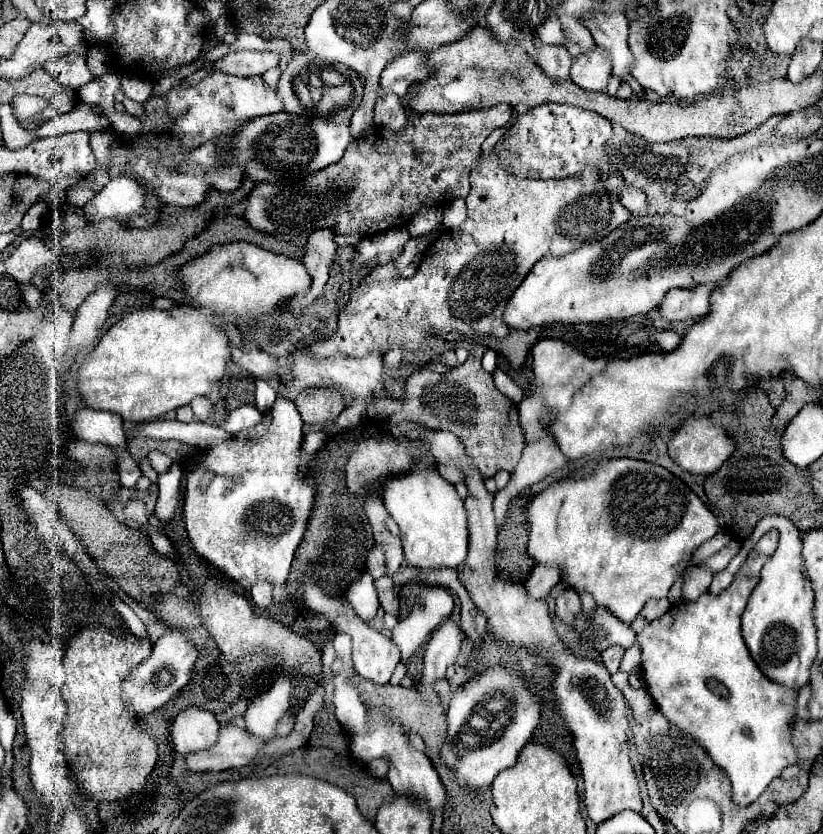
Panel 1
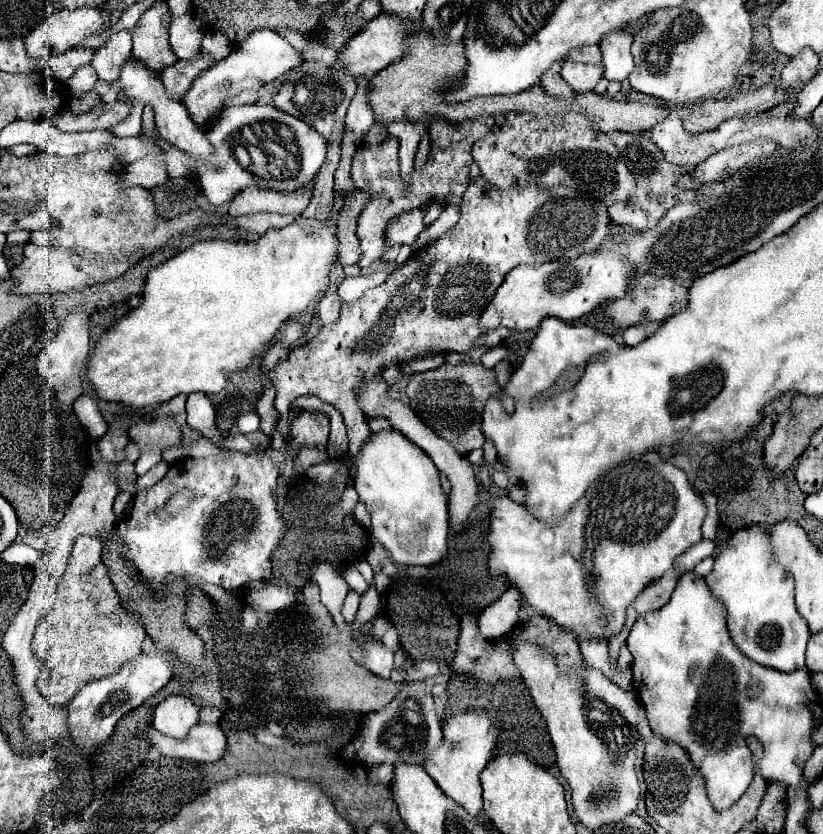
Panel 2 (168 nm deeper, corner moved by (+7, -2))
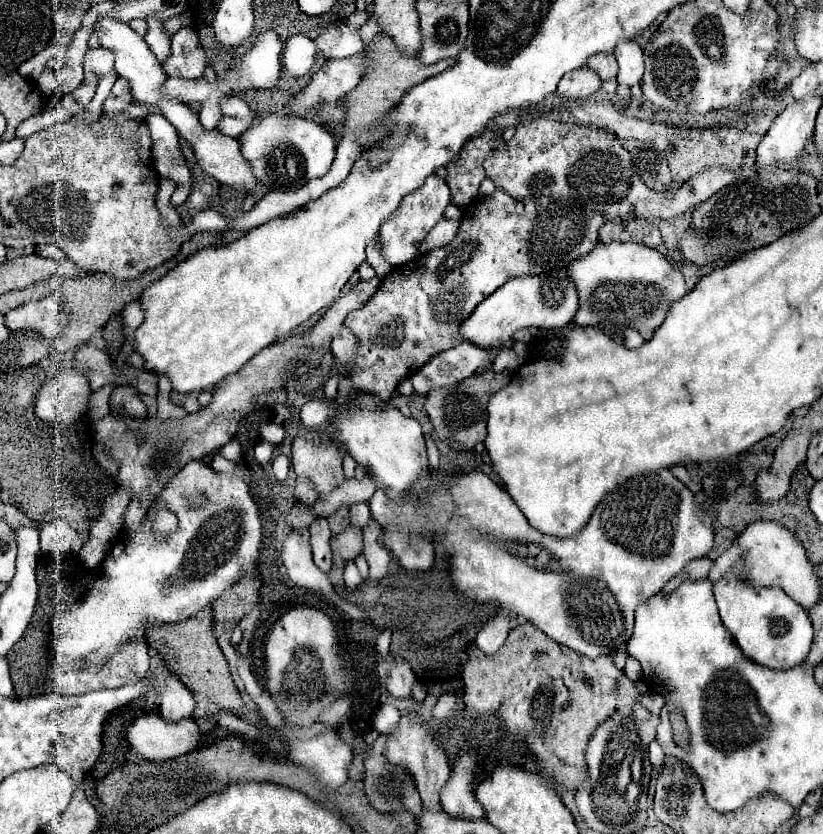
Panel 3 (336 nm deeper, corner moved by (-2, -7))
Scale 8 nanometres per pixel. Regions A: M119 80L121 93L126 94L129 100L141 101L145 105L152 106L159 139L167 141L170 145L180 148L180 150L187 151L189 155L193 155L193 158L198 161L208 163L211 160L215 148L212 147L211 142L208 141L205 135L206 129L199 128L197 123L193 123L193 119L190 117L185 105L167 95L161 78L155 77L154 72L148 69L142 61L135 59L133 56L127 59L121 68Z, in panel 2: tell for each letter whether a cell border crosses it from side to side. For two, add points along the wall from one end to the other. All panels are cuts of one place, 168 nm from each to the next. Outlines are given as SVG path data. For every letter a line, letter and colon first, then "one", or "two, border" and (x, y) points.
A: one

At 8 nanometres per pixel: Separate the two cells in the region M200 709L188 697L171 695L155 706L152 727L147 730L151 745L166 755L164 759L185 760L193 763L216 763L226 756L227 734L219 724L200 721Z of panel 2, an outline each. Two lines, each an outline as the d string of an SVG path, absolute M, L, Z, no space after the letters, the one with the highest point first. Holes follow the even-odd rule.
M171 695L155 706L152 727L159 733L184 740L200 721L200 709L188 697Z
M198 723L186 739L168 737L151 727L147 730L151 745L166 755L164 759L185 760L193 763L216 763L226 756L227 734L219 724Z

